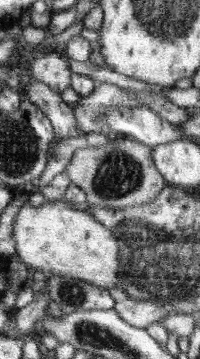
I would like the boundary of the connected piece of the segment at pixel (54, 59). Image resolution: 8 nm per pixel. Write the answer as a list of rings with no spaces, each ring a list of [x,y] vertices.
[[[56,52],[33,59],[32,73],[56,92],[63,93],[67,87],[72,87],[71,65]]]

